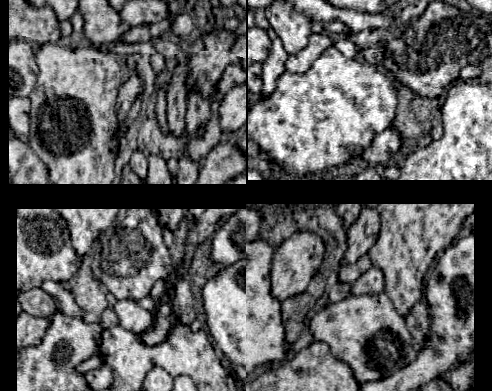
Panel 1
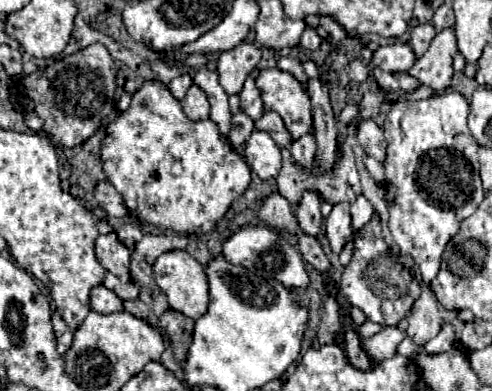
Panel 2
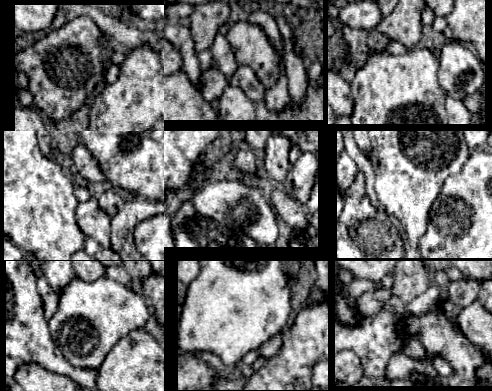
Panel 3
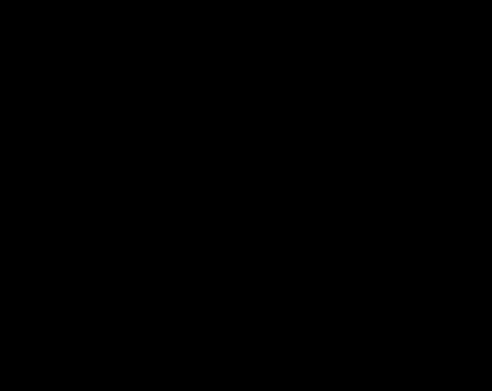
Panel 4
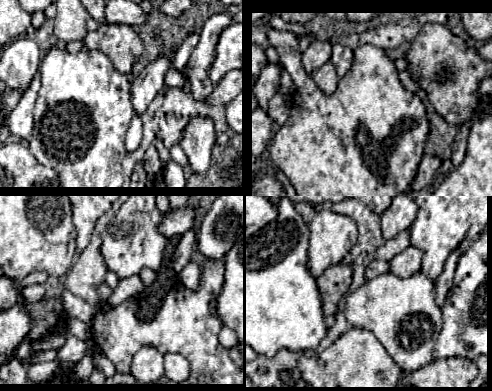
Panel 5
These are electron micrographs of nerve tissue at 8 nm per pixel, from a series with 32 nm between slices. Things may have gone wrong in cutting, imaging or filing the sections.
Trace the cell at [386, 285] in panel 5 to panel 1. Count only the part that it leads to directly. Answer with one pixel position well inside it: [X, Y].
[365, 332]

